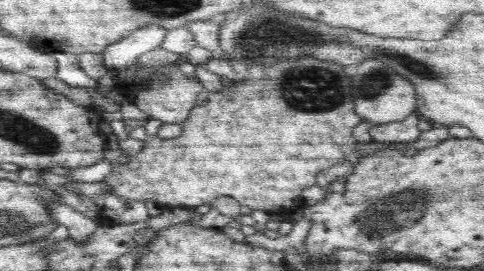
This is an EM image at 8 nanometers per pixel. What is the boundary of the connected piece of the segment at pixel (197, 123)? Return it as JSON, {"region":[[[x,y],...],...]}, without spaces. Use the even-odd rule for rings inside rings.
{"region":[[[304,56],[304,58],[292,59],[292,62],[278,62],[274,66],[257,66],[260,70],[254,70],[254,67],[247,70],[248,77],[242,81],[228,83],[224,86],[222,90],[208,92],[209,95],[205,100],[205,103],[201,105],[196,105],[194,108],[190,109],[190,114],[188,118],[182,123],[181,127],[183,128],[182,134],[180,136],[163,139],[157,135],[146,138],[144,141],[144,148],[140,152],[128,153],[120,161],[111,164],[112,172],[110,175],[102,181],[102,184],[109,186],[106,191],[114,193],[118,197],[122,197],[130,200],[137,200],[140,202],[145,202],[147,200],[153,200],[160,207],[164,209],[175,209],[175,208],[190,208],[193,209],[202,204],[210,204],[213,200],[216,200],[217,197],[221,196],[231,196],[235,198],[242,206],[249,206],[252,210],[264,210],[266,213],[269,211],[279,213],[280,215],[287,215],[294,210],[304,206],[302,198],[302,190],[304,188],[310,188],[316,184],[316,176],[334,166],[334,164],[346,164],[346,156],[350,156],[350,152],[358,152],[358,148],[362,148],[364,144],[358,144],[358,140],[354,140],[354,128],[364,122],[365,120],[362,117],[358,116],[356,113],[356,105],[354,105],[354,97],[350,96],[351,90],[348,90],[348,84],[350,78],[346,76],[344,72],[344,65],[340,65],[336,62],[322,62],[322,60],[314,59],[312,56]],[[322,144],[322,150],[326,152],[318,152],[314,154],[316,146]]]}

